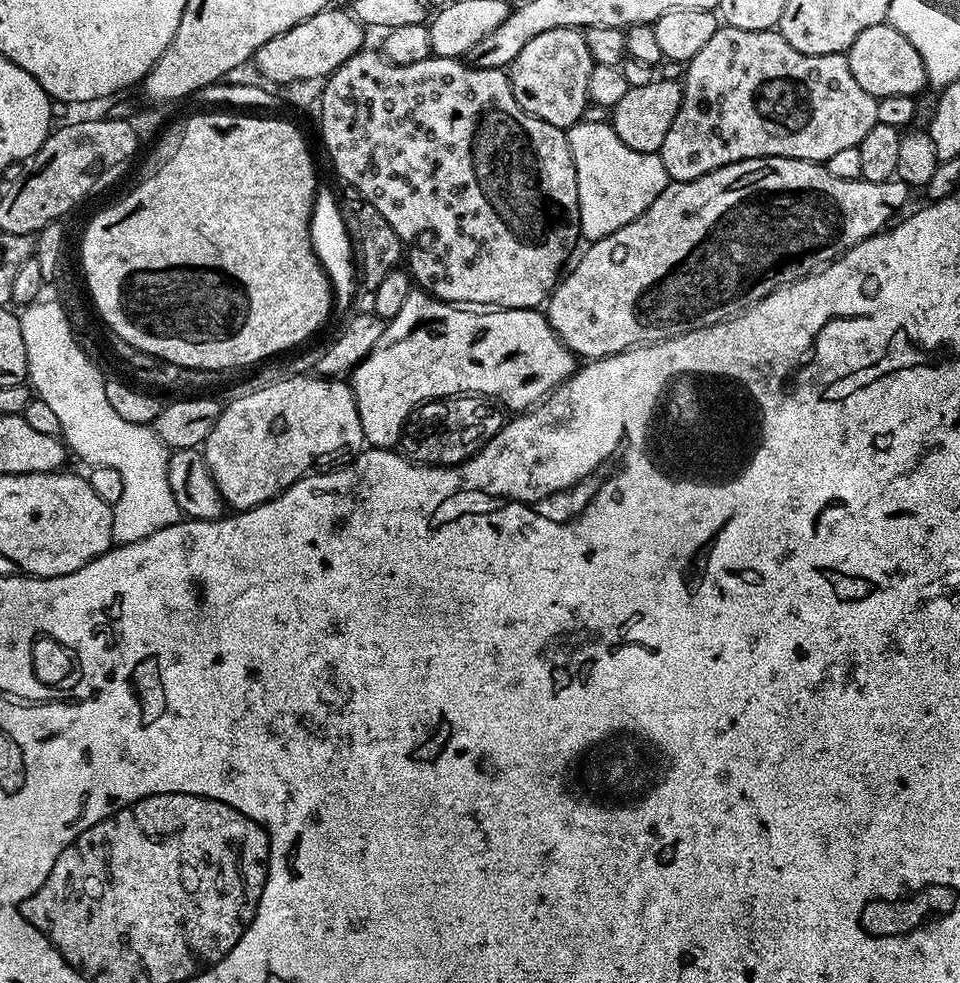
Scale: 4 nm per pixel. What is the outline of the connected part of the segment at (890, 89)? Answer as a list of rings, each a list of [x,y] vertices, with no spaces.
[[[882,23],[870,26],[870,30],[862,30],[858,38],[848,47],[846,53],[850,62],[850,74],[854,74],[858,86],[866,90],[866,94],[874,97],[881,96],[910,96],[919,97],[920,91],[925,91],[928,79],[926,66],[922,66],[922,58],[914,46],[910,46],[904,35],[898,34],[894,26]]]

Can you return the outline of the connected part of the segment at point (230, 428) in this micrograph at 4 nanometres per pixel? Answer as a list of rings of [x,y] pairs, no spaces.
[[[311,375],[276,380],[221,407],[218,422],[204,439],[202,451],[206,466],[229,509],[244,512],[247,508],[265,504],[303,476],[309,475],[317,467],[315,464],[326,459],[328,454],[342,448],[360,450],[365,447],[362,418],[358,418],[358,406],[351,383],[340,378]]]

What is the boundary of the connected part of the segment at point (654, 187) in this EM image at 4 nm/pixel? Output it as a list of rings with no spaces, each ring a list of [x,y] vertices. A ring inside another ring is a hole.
[[[585,118],[579,124],[573,124],[567,133],[578,178],[580,234],[585,241],[601,240],[634,222],[634,218],[641,216],[670,182],[659,152],[630,150],[630,146],[618,138],[611,123],[599,124]]]

